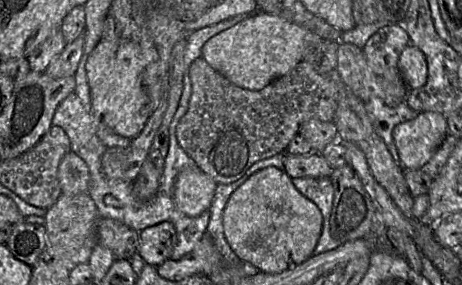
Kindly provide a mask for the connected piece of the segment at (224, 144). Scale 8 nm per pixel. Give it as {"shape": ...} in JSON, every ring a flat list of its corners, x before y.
{"shape":[[202,57,189,67,192,93,186,114,176,127,178,144,193,164,209,175,218,185,240,179,256,162,283,154,301,124,310,120,334,121,338,104,338,87,334,78,320,74,305,60,300,61,289,73,274,80,265,88,253,91,234,85,213,69]]}

